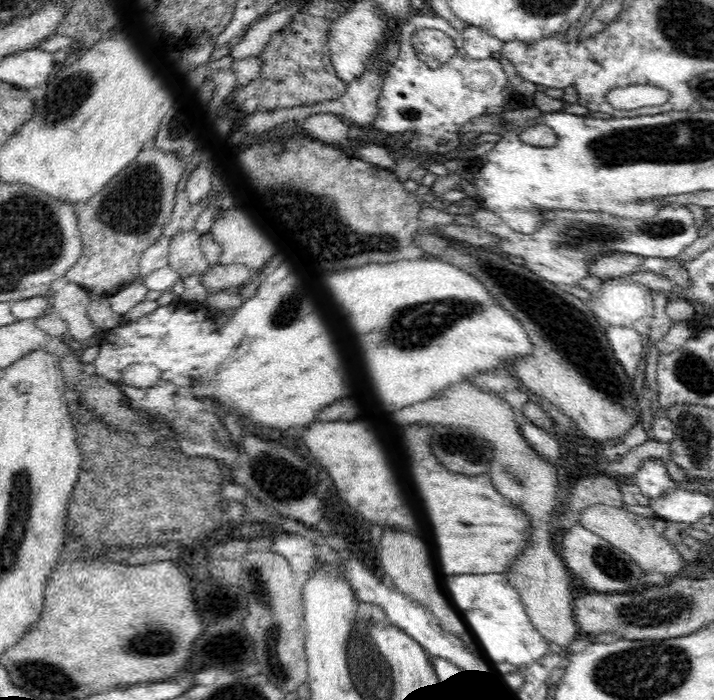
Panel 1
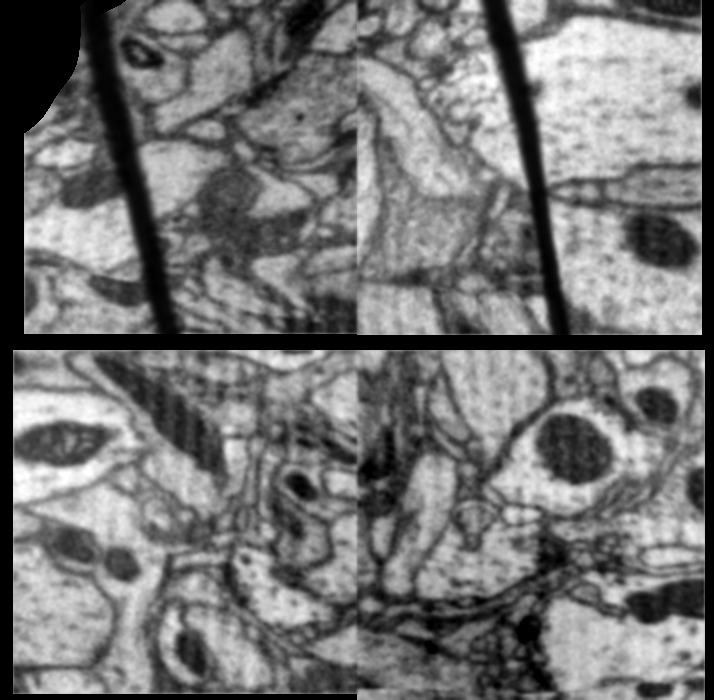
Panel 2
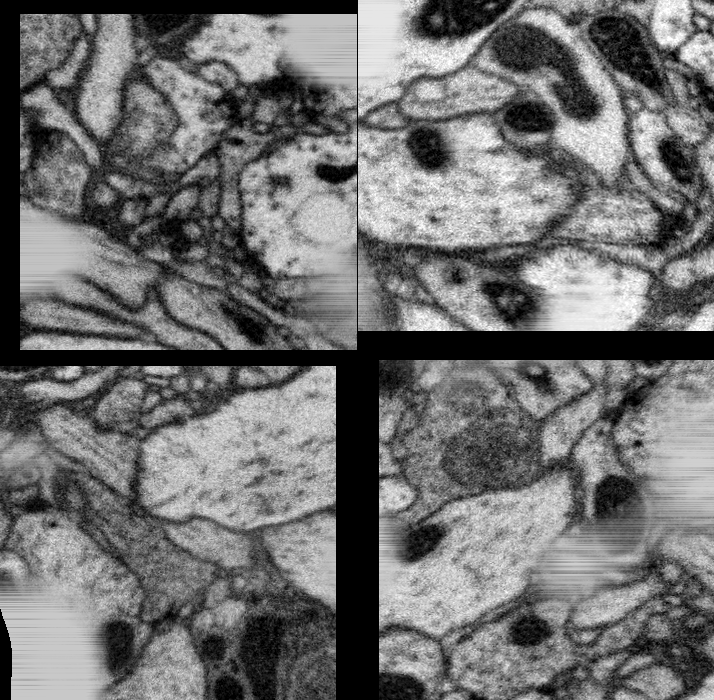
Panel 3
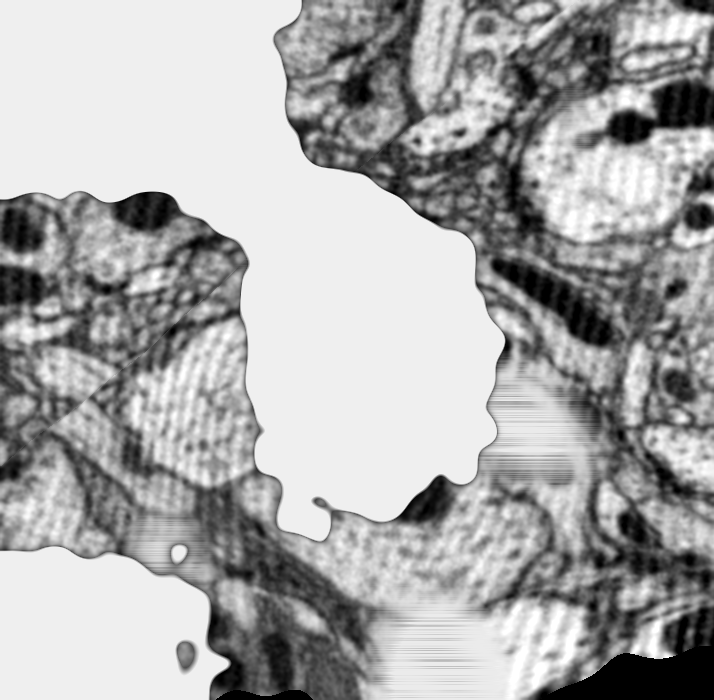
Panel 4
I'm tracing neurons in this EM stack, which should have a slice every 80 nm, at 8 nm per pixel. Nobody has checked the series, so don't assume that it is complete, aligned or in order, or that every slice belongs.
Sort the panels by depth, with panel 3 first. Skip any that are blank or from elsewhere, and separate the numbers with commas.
3, 4, 2, 1

